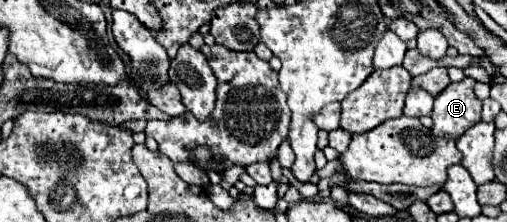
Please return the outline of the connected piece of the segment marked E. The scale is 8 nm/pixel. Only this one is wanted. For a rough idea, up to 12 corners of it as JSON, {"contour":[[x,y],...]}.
{"contour":[[475,80],[451,82],[433,106],[431,132],[457,140],[481,120]]}

